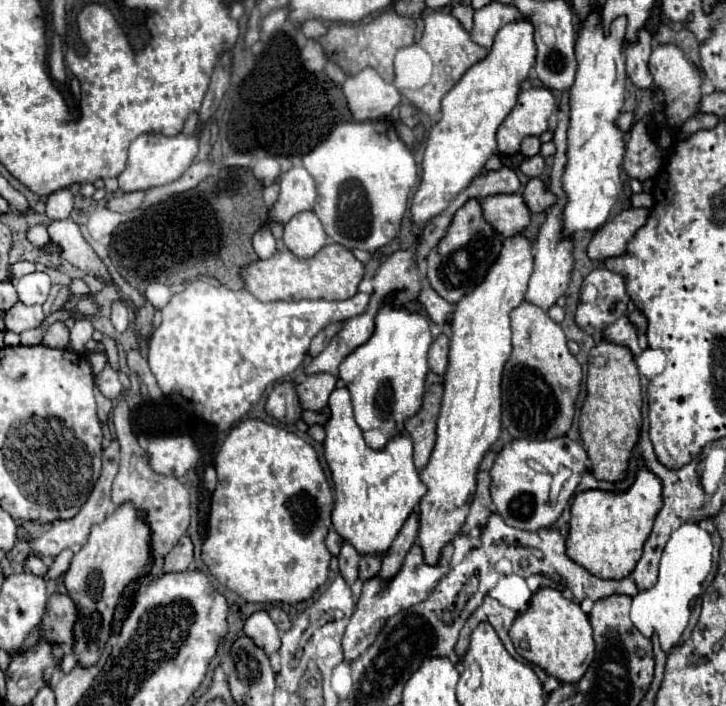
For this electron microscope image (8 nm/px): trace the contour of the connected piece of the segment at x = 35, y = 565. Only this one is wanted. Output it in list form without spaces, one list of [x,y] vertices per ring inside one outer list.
[[[28,556],[26,558],[26,568],[32,572],[32,574],[36,574],[36,576],[44,576],[46,572],[48,572],[48,566],[38,558],[38,556]]]

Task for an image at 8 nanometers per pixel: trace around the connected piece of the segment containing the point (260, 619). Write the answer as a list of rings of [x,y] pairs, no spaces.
[[[264,610],[254,612],[244,622],[244,634],[248,634],[256,642],[256,646],[260,646],[268,656],[278,652],[278,648],[280,648],[278,628],[272,622],[272,618],[268,616],[268,612],[264,612]]]

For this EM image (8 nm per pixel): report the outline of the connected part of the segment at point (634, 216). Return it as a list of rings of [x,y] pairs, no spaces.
[[[626,208],[608,220],[600,230],[594,232],[588,244],[588,256],[594,262],[604,262],[608,258],[624,256],[628,242],[648,220],[648,208]]]

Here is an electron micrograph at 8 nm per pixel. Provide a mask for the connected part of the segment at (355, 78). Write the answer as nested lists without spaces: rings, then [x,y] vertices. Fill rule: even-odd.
[[[364,68],[358,74],[346,74],[342,92],[346,96],[352,118],[358,122],[378,120],[400,104],[400,92],[394,84],[384,82],[376,70]]]

